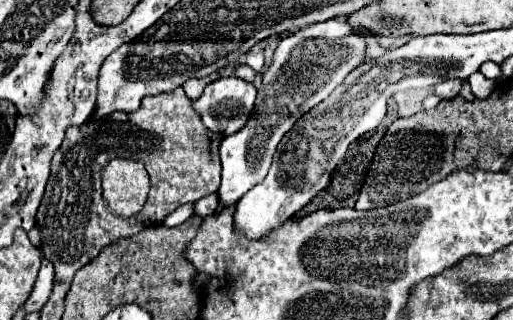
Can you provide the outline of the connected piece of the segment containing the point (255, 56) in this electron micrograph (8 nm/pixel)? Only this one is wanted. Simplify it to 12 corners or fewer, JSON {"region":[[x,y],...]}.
{"region":[[249,51],[245,63],[259,75],[263,69],[263,53]]}

